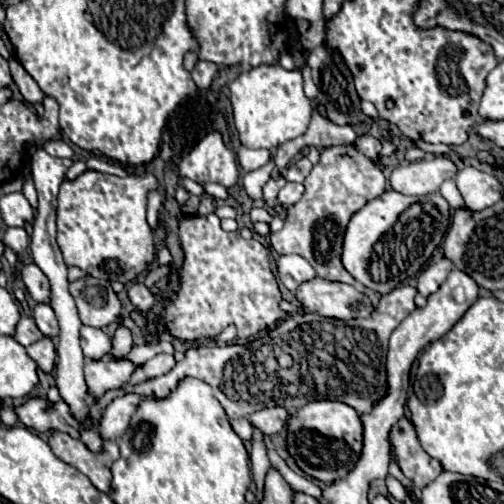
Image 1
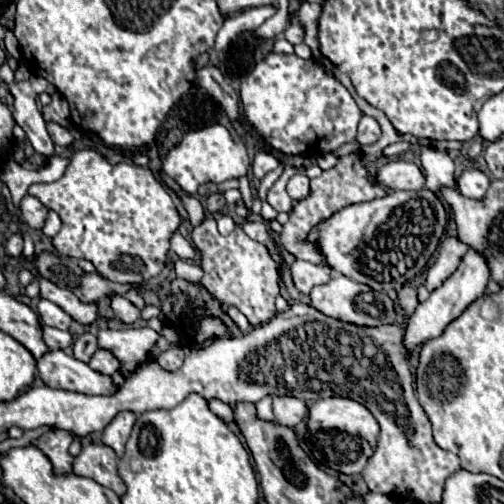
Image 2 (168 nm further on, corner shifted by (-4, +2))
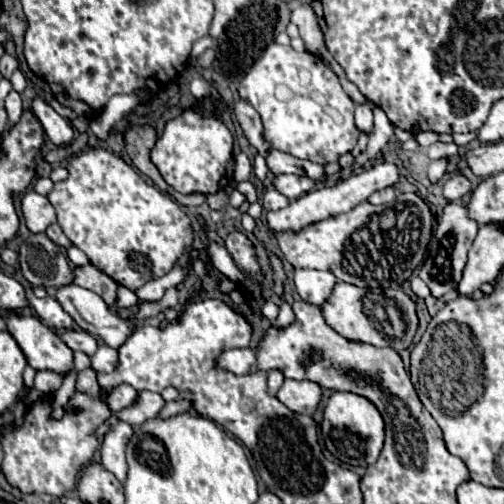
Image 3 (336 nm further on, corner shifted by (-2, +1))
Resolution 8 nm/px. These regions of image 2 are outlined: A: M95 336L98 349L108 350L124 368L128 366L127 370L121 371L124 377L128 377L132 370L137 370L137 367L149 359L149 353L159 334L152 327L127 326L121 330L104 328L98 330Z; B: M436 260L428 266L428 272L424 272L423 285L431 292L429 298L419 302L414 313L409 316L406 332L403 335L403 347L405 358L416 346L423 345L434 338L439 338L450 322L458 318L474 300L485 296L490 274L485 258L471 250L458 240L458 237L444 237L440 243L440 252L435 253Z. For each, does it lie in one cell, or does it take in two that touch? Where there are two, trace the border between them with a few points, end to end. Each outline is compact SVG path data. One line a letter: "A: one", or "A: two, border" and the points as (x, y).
A: one
B: two, border (468, 248), (454, 271), (431, 292)

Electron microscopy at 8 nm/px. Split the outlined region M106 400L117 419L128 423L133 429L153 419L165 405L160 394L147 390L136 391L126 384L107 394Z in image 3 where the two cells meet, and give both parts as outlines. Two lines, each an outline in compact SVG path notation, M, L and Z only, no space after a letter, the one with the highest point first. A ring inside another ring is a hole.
M121 385L117 389L106 395L107 403L112 412L120 412L122 409L132 407L137 403L139 391L130 385Z
M139 391L137 403L132 407L115 412L114 415L119 421L128 423L133 429L142 426L145 421L153 419L164 407L165 400L160 394L150 391Z

